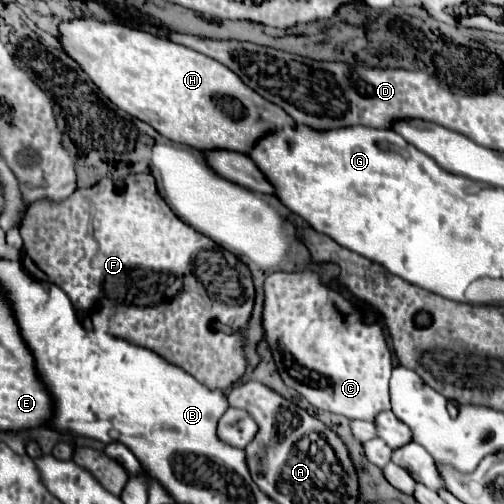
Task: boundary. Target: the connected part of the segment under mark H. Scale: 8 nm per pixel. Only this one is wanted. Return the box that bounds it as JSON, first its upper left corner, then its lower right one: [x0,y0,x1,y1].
[61,18,295,154]

